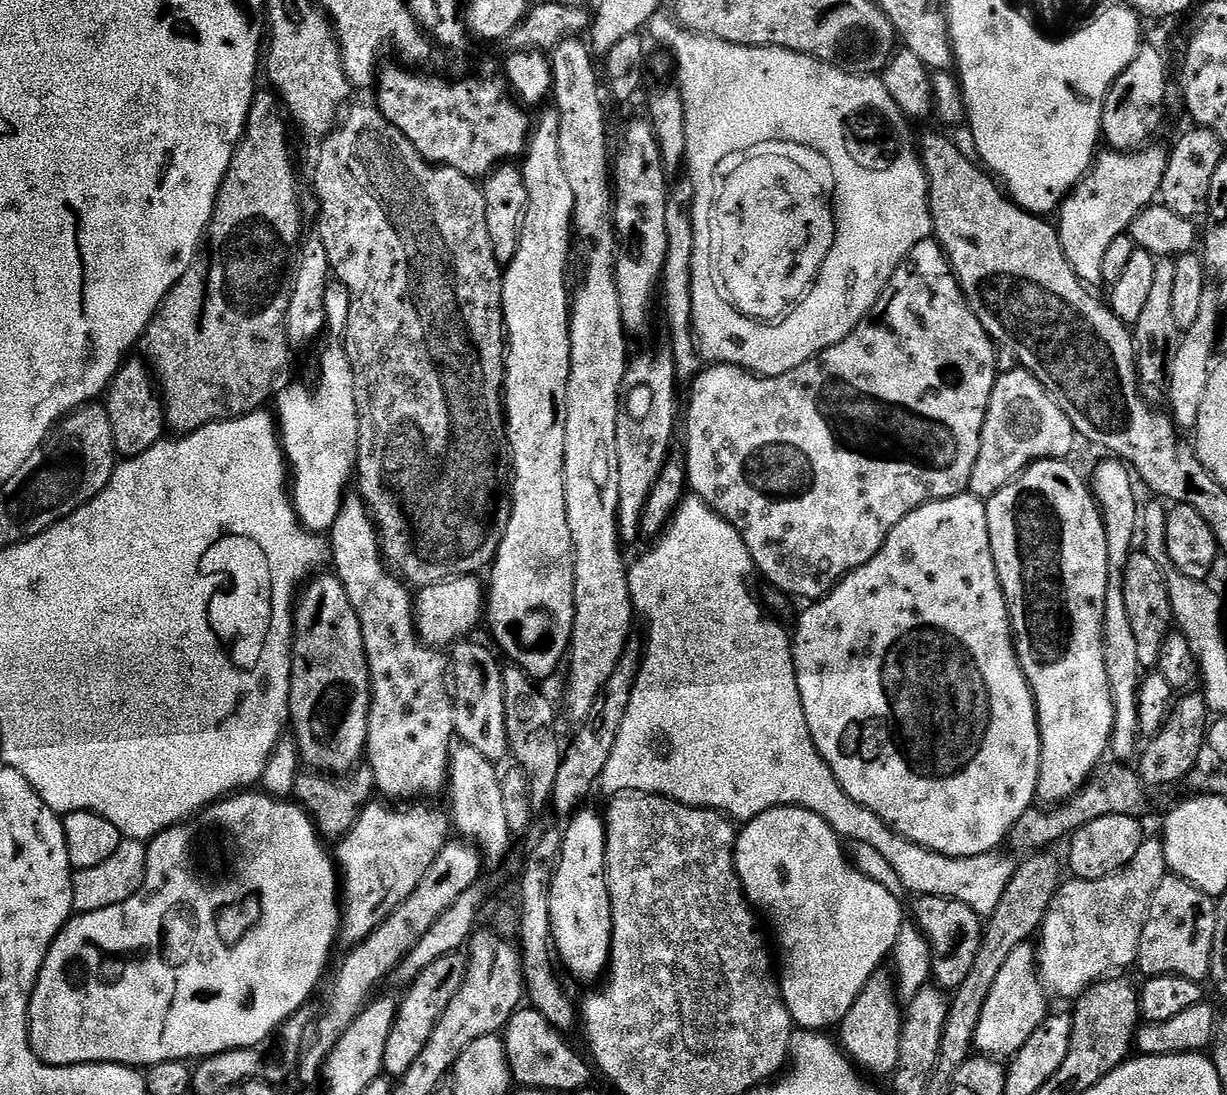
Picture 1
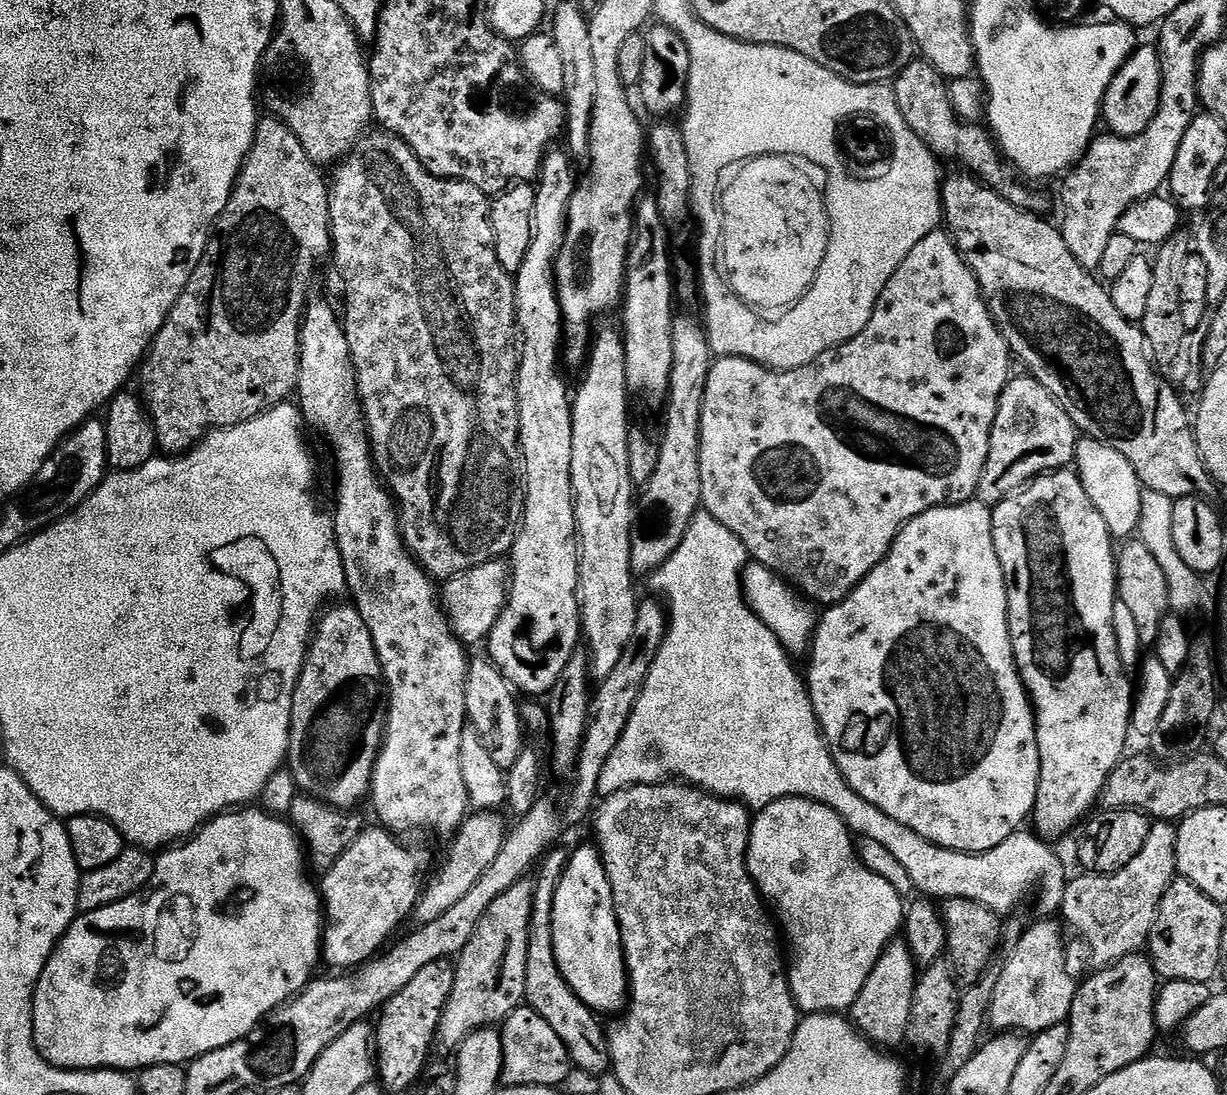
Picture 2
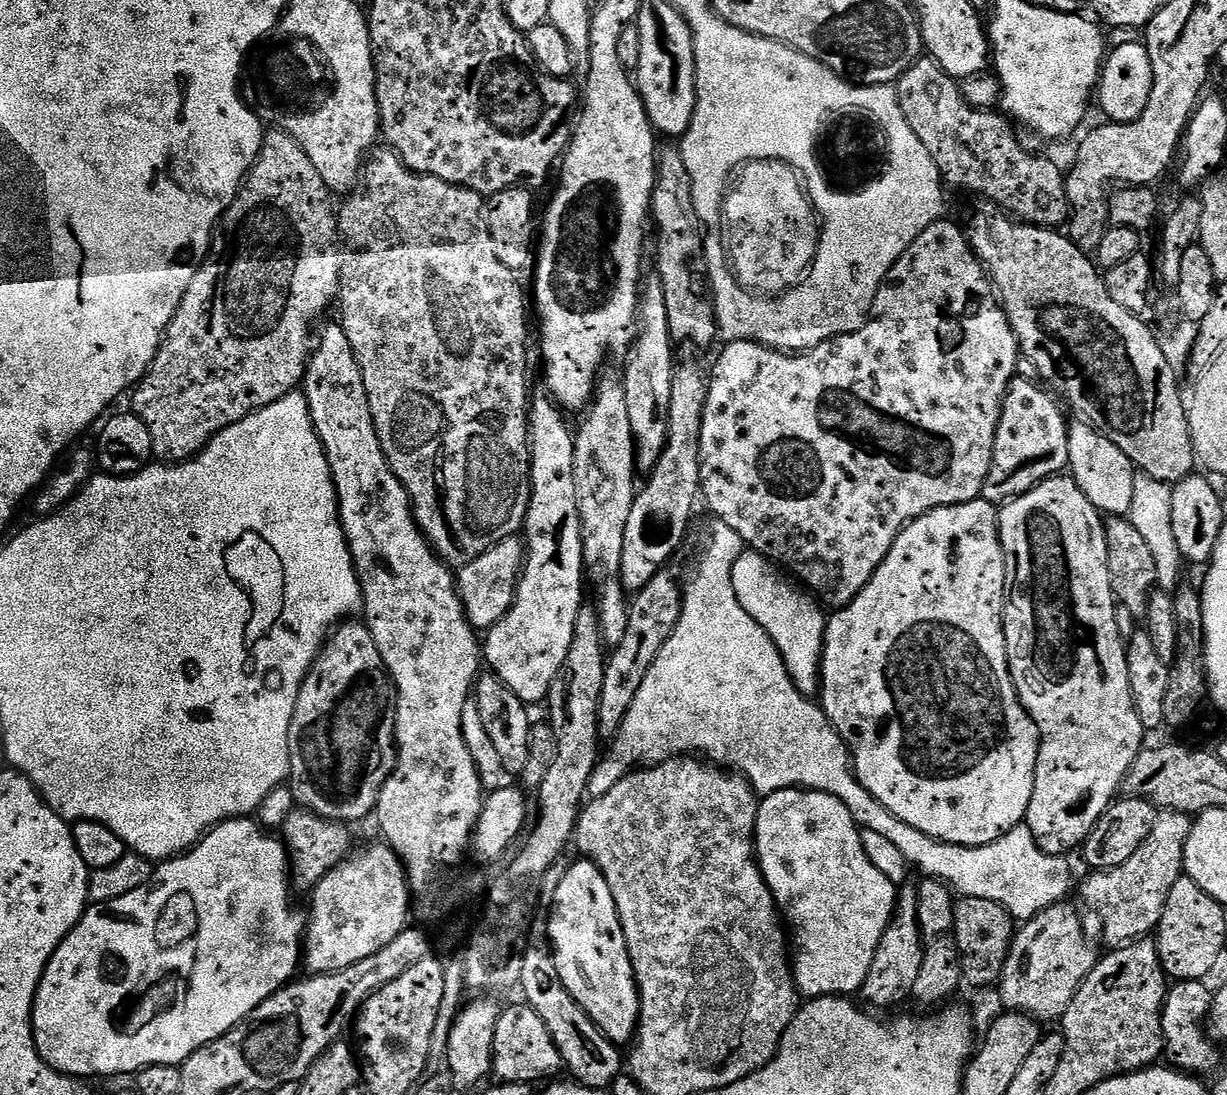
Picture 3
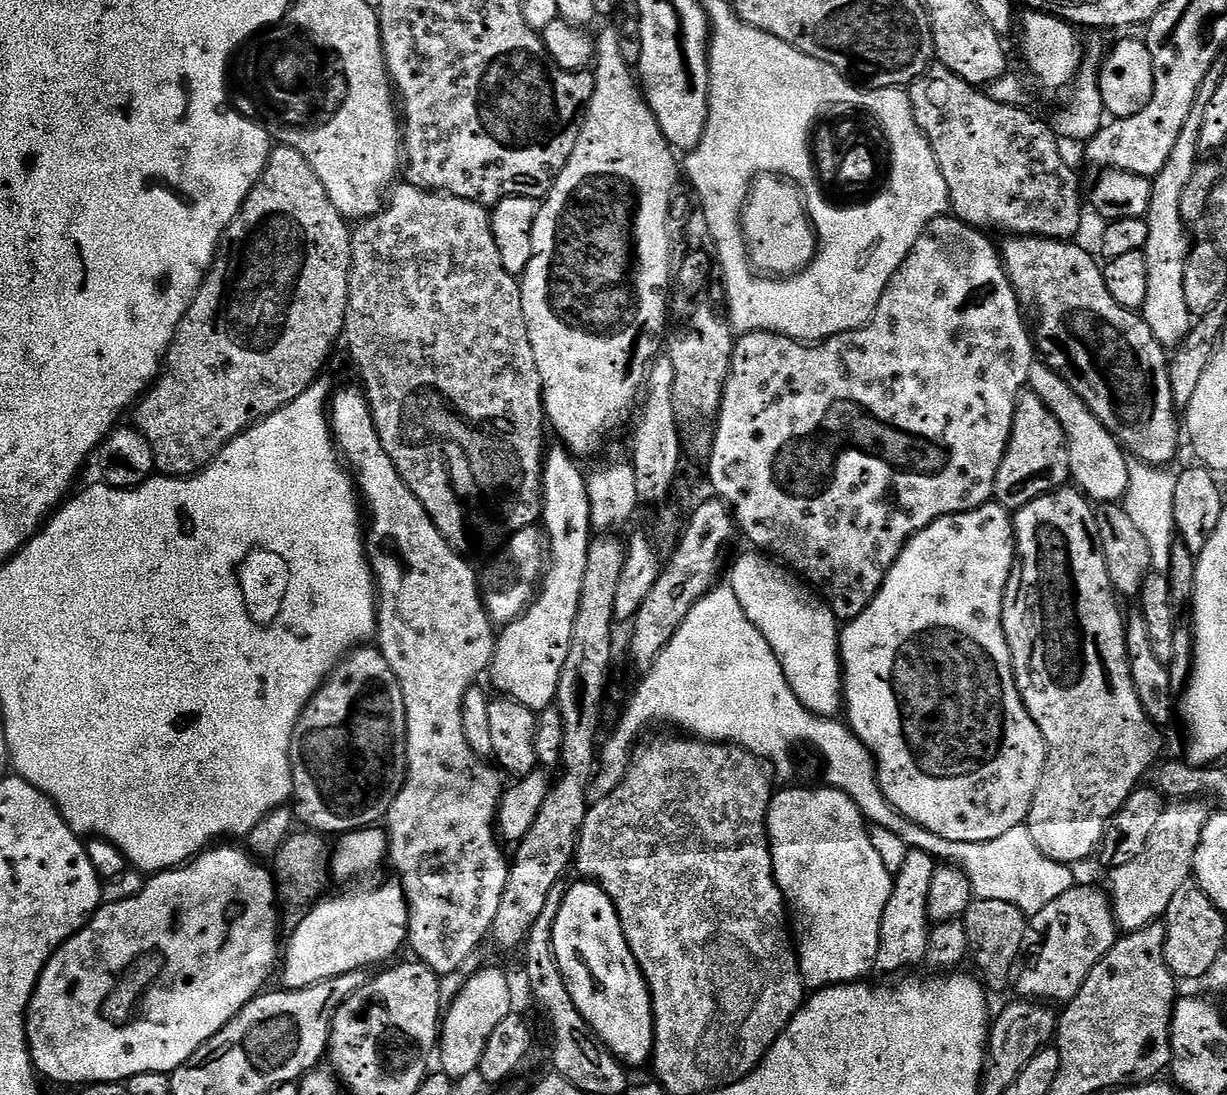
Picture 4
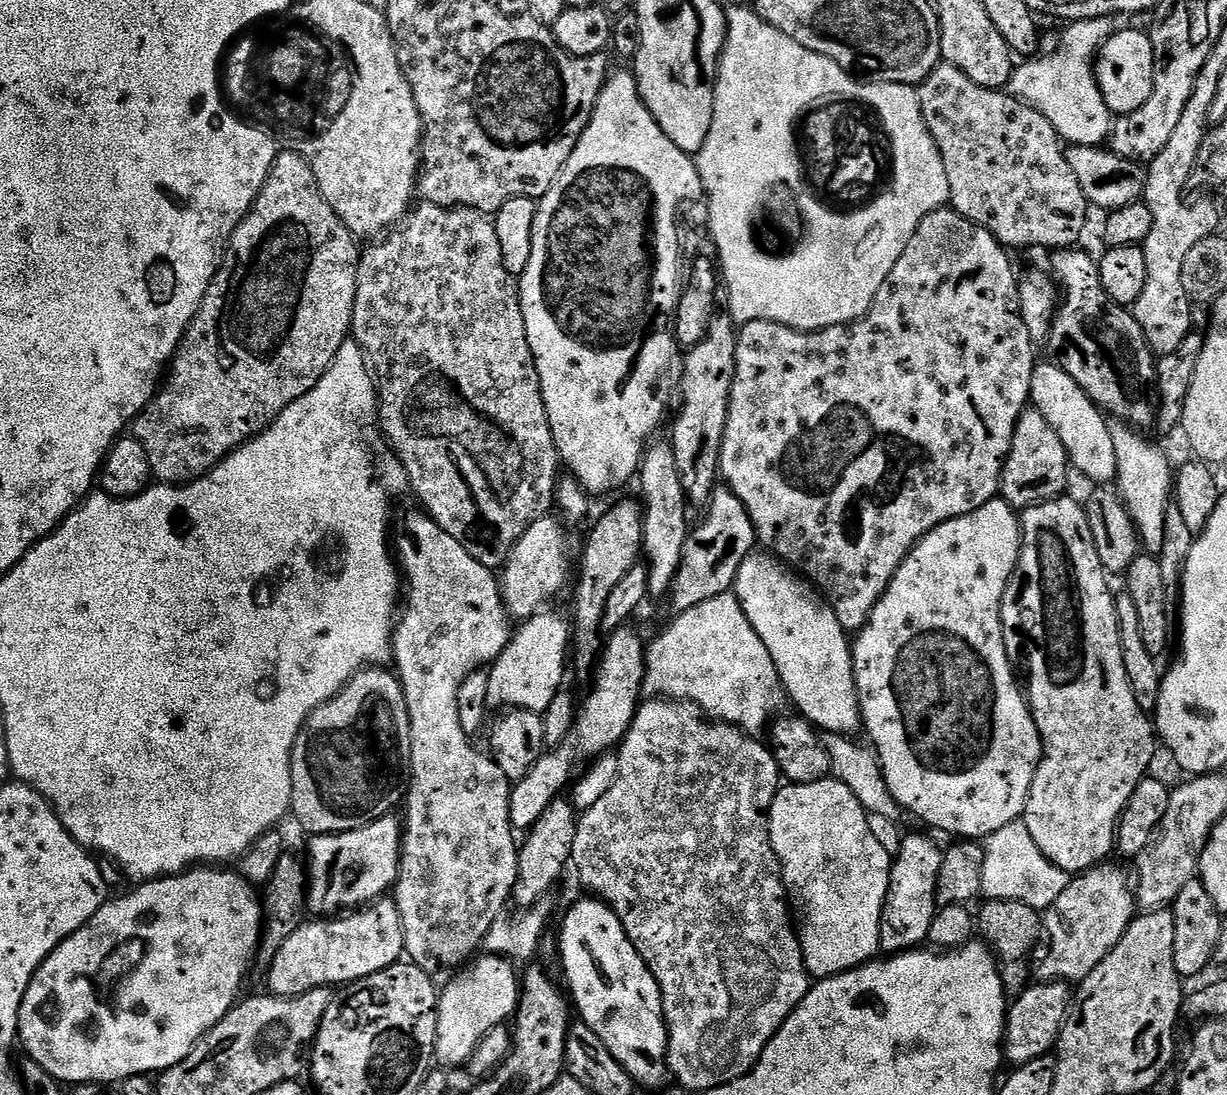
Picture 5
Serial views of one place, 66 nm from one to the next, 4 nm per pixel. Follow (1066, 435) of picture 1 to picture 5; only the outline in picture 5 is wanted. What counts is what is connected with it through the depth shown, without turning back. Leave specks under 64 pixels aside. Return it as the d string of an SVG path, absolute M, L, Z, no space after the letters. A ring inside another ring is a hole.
M1025 410L1018 418L1014 438L1010 446L1010 454L1004 460L1004 469L1000 475L999 495L1017 510L1027 509L1034 504L1043 504L1046 500L1055 500L1065 495L1064 487L1068 484L1068 472L1070 473L1070 461L1066 446L1062 446L1062 438L1054 434L1054 426L1042 418L1034 410Z

